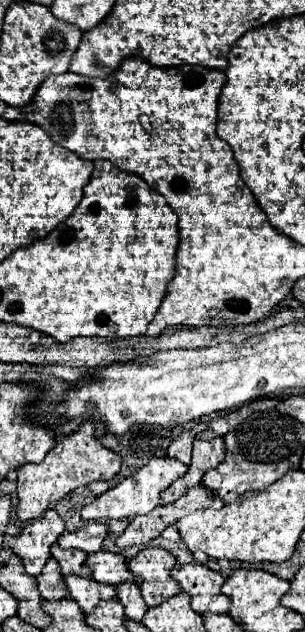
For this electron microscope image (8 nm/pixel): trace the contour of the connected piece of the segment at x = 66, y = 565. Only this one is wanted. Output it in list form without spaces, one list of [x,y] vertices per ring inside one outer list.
[[[60,545],[52,547],[52,557],[60,563],[62,575],[78,575],[78,577],[92,577],[92,571],[86,567],[88,553],[84,551],[72,551],[72,549],[62,549]]]

